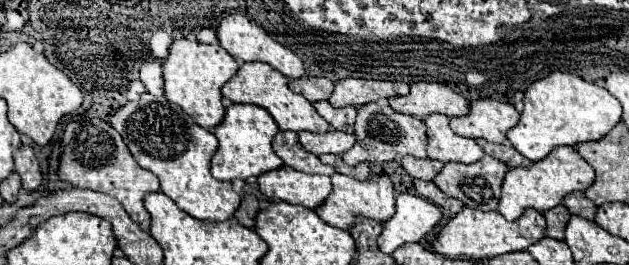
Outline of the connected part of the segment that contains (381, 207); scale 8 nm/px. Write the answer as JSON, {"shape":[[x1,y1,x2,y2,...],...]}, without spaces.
{"shape":[[333,174,331,182,333,182,333,192,315,210,317,216,321,220,325,220,327,224,341,228,341,230,351,230,361,218,371,218,375,222,385,224,395,214,395,192,393,192,393,184,387,174,379,174,379,180,373,176,365,182,359,182,359,180,343,176,343,174]]}

